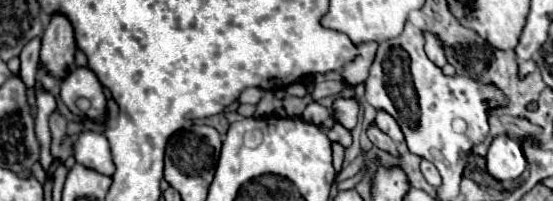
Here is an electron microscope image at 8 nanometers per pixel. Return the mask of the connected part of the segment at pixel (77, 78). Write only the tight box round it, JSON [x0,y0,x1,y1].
[61,67,107,121]

